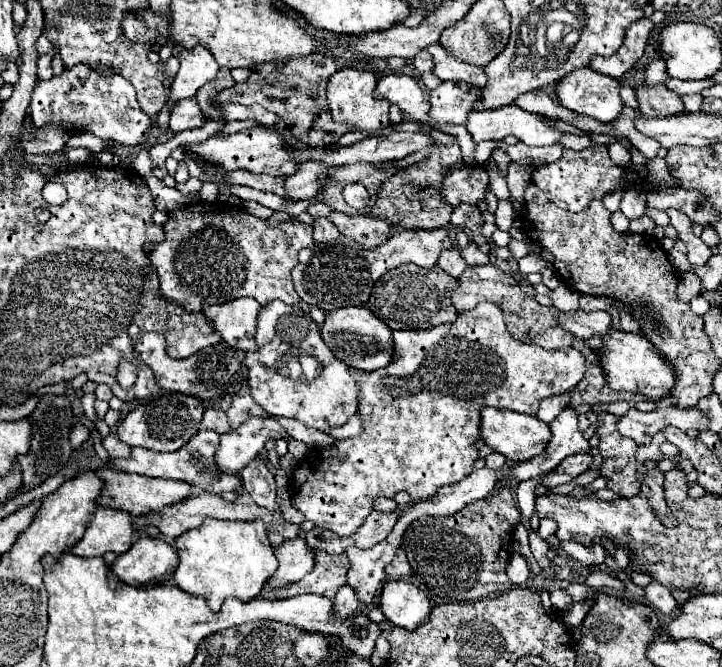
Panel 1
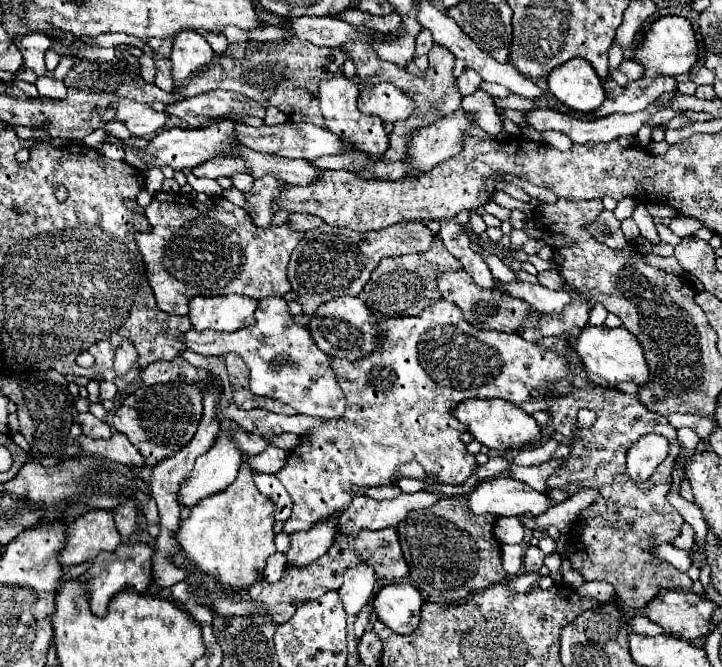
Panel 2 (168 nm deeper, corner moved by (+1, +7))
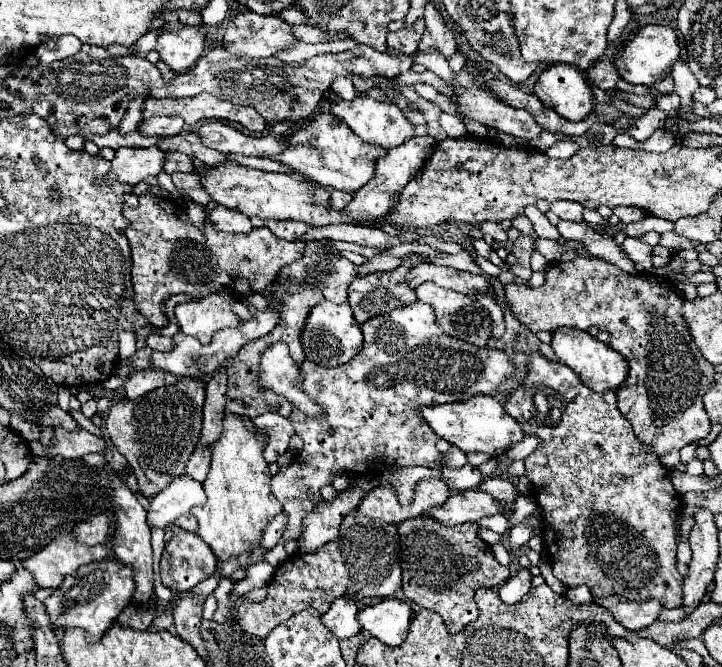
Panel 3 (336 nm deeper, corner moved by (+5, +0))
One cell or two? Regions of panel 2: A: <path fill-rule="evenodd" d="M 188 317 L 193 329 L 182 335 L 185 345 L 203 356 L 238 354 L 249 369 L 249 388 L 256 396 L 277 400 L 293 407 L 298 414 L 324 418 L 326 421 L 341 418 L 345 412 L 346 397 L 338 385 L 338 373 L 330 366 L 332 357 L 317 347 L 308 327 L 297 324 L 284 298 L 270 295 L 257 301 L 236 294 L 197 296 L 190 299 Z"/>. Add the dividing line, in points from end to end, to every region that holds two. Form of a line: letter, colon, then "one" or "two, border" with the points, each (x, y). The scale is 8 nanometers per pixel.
A: two, border (258, 301), (253, 313), (255, 320), (251, 324), (245, 324), (234, 331), (193, 329)

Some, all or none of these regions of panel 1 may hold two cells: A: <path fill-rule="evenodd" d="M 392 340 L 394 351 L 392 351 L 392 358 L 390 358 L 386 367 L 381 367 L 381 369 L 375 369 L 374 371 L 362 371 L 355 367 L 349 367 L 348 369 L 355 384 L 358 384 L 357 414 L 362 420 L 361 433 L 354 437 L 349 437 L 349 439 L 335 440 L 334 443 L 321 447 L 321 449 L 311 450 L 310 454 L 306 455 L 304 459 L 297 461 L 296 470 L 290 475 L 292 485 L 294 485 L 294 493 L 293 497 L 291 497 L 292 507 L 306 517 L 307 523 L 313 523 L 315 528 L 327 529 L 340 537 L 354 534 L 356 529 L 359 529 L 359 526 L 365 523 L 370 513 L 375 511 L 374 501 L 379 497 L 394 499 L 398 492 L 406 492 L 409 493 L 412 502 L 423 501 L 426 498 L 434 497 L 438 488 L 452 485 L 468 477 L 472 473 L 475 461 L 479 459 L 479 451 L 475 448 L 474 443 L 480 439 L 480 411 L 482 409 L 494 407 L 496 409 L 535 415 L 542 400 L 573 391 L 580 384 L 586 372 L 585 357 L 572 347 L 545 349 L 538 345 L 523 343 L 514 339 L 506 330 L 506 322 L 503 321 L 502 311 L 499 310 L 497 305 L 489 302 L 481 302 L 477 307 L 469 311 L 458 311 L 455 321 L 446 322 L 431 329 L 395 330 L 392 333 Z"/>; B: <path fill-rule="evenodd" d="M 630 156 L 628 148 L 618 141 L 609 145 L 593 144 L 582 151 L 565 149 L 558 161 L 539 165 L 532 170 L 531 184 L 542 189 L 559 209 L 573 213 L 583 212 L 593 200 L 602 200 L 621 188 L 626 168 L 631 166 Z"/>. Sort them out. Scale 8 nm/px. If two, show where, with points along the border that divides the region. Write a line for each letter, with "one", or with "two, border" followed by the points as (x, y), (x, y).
A: one
B: two, border (608, 145), (607, 154), (619, 166), (625, 168)

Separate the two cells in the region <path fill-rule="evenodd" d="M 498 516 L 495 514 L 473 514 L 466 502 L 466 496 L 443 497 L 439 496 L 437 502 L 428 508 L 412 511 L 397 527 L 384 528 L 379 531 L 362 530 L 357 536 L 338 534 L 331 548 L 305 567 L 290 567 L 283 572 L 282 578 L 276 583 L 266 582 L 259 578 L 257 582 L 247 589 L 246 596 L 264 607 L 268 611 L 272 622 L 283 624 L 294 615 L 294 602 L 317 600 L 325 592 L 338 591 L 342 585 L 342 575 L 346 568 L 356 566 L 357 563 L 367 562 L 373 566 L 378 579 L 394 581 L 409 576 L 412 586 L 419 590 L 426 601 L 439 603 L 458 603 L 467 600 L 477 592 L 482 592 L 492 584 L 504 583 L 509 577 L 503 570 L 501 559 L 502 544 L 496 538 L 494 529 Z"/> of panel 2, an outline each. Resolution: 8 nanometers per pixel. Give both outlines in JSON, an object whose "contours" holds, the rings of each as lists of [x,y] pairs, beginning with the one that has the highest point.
{"contours":[[[[466,496],[443,497],[428,508],[412,511],[396,527],[396,534],[408,564],[408,576],[426,601],[458,603],[482,592],[492,584],[504,583],[509,577],[503,570],[502,544],[496,538],[494,529],[498,516],[495,514],[473,514],[466,502]]],[[[396,527],[379,531],[362,530],[355,537],[338,534],[331,548],[315,562],[309,566],[290,567],[284,570],[282,578],[276,583],[266,582],[261,577],[247,589],[246,596],[266,608],[273,623],[283,624],[293,617],[294,602],[317,600],[327,591],[338,591],[342,585],[342,575],[346,568],[356,566],[361,562],[367,562],[373,566],[378,579],[394,581],[408,575],[409,568],[403,556],[398,534],[396,534]]]]}

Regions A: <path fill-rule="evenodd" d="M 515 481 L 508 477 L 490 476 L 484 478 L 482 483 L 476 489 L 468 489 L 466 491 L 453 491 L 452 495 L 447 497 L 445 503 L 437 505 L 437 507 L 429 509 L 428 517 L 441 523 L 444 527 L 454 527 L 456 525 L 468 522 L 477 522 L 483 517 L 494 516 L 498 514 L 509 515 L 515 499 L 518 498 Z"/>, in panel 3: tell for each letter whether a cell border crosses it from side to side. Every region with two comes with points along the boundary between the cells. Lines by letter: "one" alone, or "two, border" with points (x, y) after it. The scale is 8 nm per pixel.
A: two, border (475, 489), (483, 490), (498, 501), (506, 503), (511, 507)

